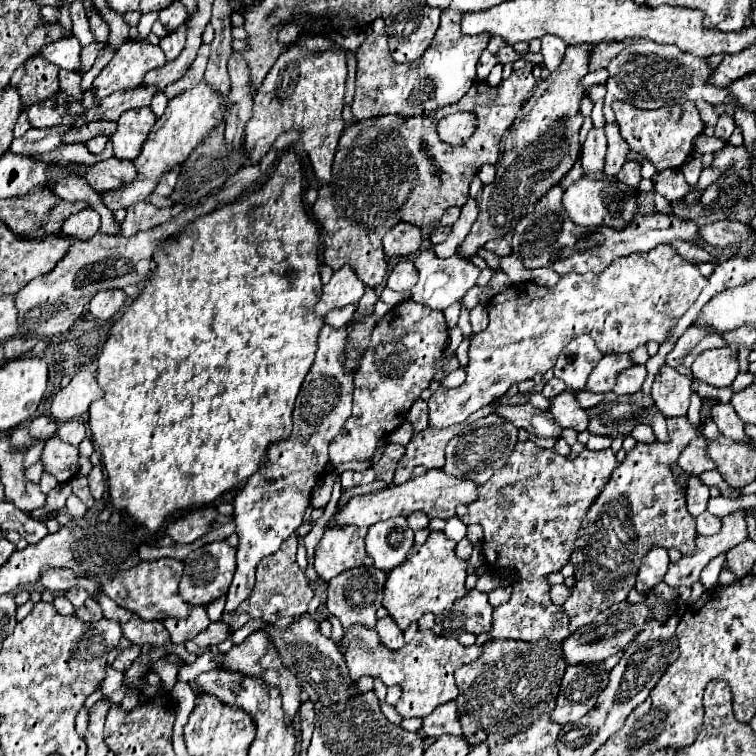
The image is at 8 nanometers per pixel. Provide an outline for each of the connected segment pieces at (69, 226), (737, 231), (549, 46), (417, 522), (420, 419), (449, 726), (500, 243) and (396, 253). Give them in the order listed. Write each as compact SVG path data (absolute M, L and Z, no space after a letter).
M84 209L80 213L70 215L62 229L66 235L70 235L74 239L88 241L100 231L100 215L94 209Z
M716 221L716 223L710 223L710 225L698 227L698 233L708 245L712 245L716 249L726 249L726 247L744 243L752 231L742 223Z
M546 35L542 37L542 57L544 57L544 65L546 69L554 71L562 59L564 59L564 53L566 53L566 43L554 35Z
M416 511L416 513L412 513L412 515L408 517L408 525L410 525L414 531L416 531L416 529L426 529L428 523L430 523L430 517L428 517L426 513L422 513L422 511Z
M422 399L416 401L416 405L408 413L408 421L414 427L414 435L420 433L420 431L424 431L428 427L430 419L428 419L428 405L426 405L426 401L422 401Z
M452 701L450 705L440 705L434 713L430 713L430 717L424 717L422 731L432 739L438 739L442 735L462 735L456 703Z
M494 239L494 241L486 243L484 247L488 251L492 251L492 253L498 253L498 255L510 255L512 253L512 247L510 247L510 243L506 239Z
M398 223L384 235L382 247L388 257L406 257L418 251L420 241L422 241L422 233L418 227L410 223Z

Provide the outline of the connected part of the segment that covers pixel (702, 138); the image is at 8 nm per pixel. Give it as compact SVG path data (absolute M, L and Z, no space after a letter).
M703 134L697 137L694 144L694 151L700 154L714 154L725 146L725 142L716 137L707 137Z

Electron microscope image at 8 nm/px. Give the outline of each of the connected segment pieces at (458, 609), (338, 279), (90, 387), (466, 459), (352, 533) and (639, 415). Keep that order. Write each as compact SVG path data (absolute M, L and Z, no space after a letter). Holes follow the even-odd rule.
M476 589L454 601L450 611L438 613L432 627L434 635L454 639L466 631L476 635L492 631L492 605L488 603L486 593L480 593Z
M350 267L334 271L332 279L324 285L320 301L314 305L316 315L326 315L332 309L342 309L350 303L358 303L364 295L364 285L358 281L356 273Z
M80 371L72 377L72 381L60 389L50 405L52 417L56 417L60 423L82 417L88 413L88 407L92 401L100 399L104 391L96 383L96 377L88 371Z
M488 415L472 423L472 431L464 431L458 437L452 437L446 447L446 465L444 471L458 479L474 481L476 485L486 483L498 469L502 469L518 443L518 429L512 423L506 423L504 417ZM508 433L508 437L506 437Z
M346 527L346 529L324 529L324 537L316 547L314 569L320 577L330 581L332 577L362 565L372 565L370 555L364 549L366 529Z
M606 393L606 401L600 403L598 407L592 407L590 409L590 433L594 435L608 435L608 437L616 437L618 433L620 435L630 435L630 431L636 427L636 423L648 423L650 425L650 419L648 419L648 413L650 409L654 407L654 401L650 395L644 395L644 393L634 393L634 395L626 395L626 397L616 397L614 393Z

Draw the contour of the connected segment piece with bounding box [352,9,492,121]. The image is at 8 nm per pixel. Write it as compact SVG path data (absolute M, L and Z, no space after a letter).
M446 9L442 11L440 29L430 43L426 53L410 63L398 65L390 57L388 39L384 35L370 35L356 51L358 59L358 75L356 75L356 95L352 103L352 113L358 121L378 117L378 115L400 115L400 117L416 117L416 115L434 115L438 109L446 105L454 105L460 101L468 89L478 81L476 77L476 63L480 53L486 49L492 35L464 35L460 31L462 21L460 11Z

